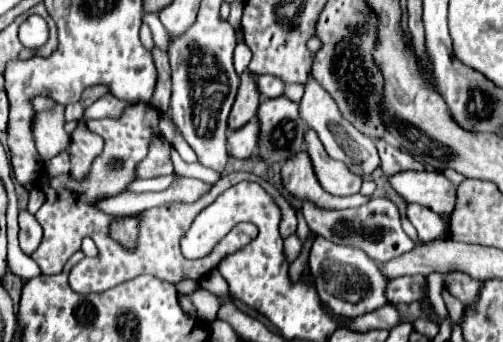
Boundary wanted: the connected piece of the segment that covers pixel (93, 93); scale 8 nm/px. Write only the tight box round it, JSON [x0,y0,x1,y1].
[81,87,107,109]

